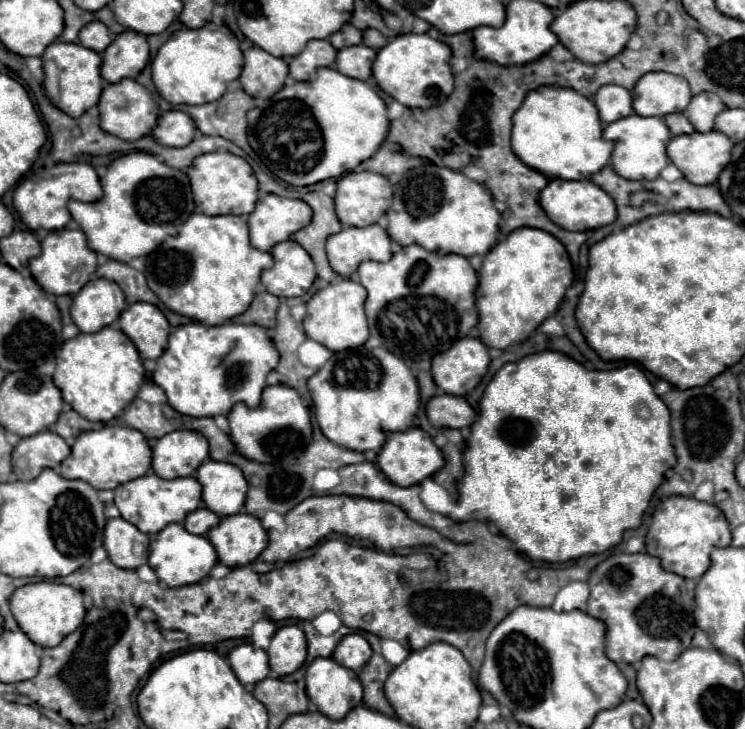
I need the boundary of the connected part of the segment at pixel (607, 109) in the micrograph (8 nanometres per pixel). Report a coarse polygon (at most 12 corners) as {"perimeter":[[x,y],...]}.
{"perimeter":[[603,85],[595,105],[603,123],[633,113],[633,97],[621,85]]}

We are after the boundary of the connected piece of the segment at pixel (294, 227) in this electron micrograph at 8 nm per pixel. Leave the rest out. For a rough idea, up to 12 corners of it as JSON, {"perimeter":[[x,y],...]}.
{"perimeter":[[265,195],[249,215],[251,245],[271,251],[311,223],[301,199]]}

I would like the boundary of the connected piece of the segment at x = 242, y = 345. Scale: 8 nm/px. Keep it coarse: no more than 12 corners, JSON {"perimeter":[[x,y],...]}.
{"perimeter":[[187,323],[153,381],[189,417],[257,407],[279,351],[259,325]]}

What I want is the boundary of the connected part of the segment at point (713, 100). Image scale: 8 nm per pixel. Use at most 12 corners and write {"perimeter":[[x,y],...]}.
{"perimeter":[[699,93],[685,115],[701,133],[713,131],[725,103],[715,93]]}

